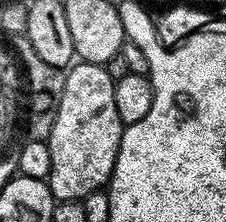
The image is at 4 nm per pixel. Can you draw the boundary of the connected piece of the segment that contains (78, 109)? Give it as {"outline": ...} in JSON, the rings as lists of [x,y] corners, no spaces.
{"outline":[[[76,62],[67,69],[64,77],[64,89],[62,90],[62,102],[58,106],[58,118],[54,118],[54,130],[46,141],[48,149],[50,150],[50,174],[46,181],[48,189],[52,191],[53,200],[59,202],[62,200],[78,200],[81,202],[87,201],[87,196],[92,196],[96,191],[103,189],[105,185],[111,181],[112,171],[114,170],[114,162],[118,158],[118,150],[120,149],[120,139],[124,133],[126,125],[118,118],[118,110],[114,106],[114,86],[116,81],[112,80],[109,74],[106,74],[103,64],[86,64],[83,62]]]}

